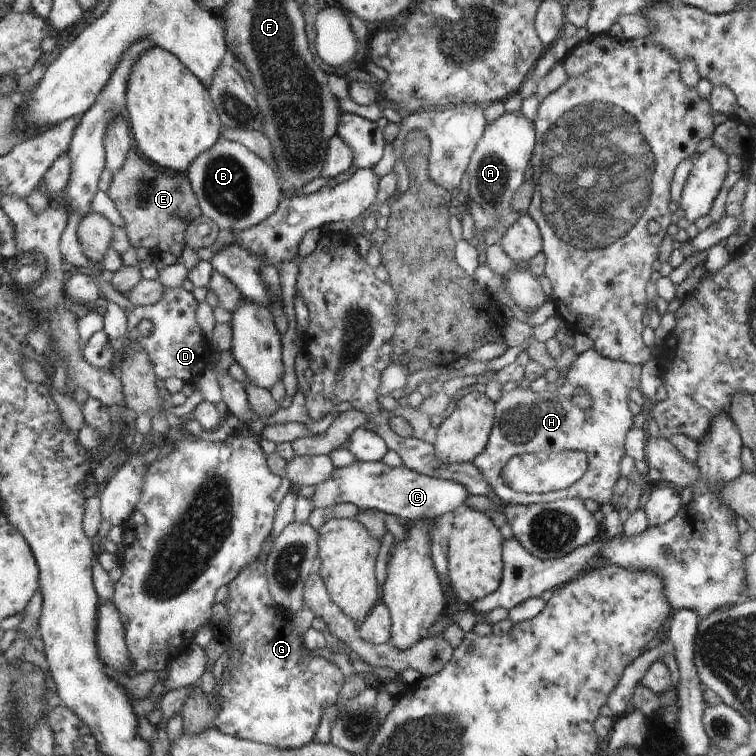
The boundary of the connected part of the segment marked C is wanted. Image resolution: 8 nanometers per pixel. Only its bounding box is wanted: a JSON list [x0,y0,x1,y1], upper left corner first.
[311,461,469,523]

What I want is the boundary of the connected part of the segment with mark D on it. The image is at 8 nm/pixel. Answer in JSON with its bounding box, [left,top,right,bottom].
[126,285,214,383]

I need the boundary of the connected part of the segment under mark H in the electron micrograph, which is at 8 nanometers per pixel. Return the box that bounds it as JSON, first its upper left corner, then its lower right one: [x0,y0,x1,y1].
[471,349,641,505]

